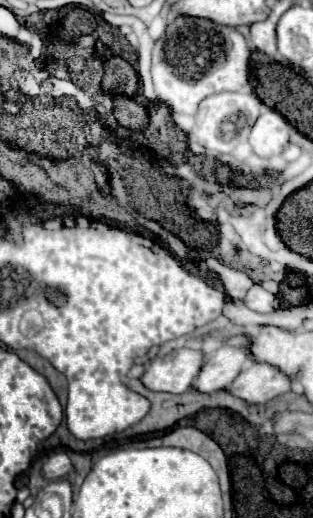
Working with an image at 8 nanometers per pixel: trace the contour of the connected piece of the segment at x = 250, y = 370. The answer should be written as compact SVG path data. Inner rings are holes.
M252 363L236 377L228 391L248 403L266 403L288 393L290 387L292 379L288 379L278 367L268 363Z

